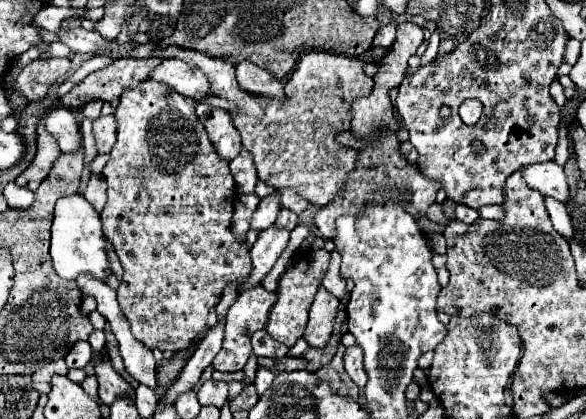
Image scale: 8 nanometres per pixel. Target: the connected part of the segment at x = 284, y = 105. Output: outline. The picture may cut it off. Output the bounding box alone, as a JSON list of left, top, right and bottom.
[57,27,373,207]

